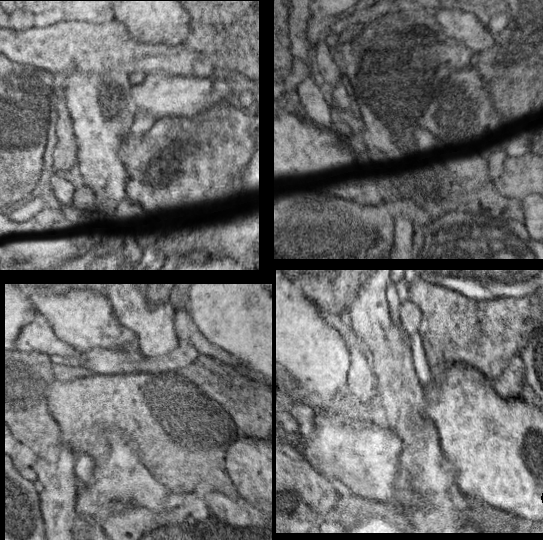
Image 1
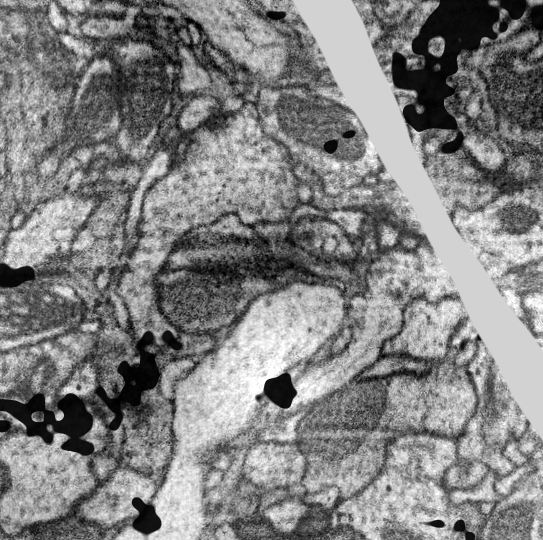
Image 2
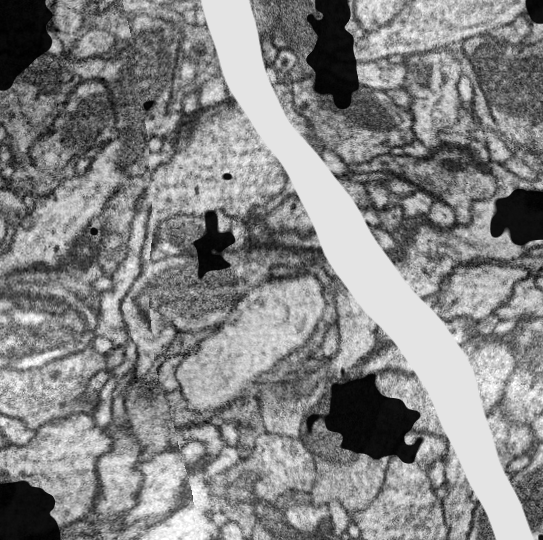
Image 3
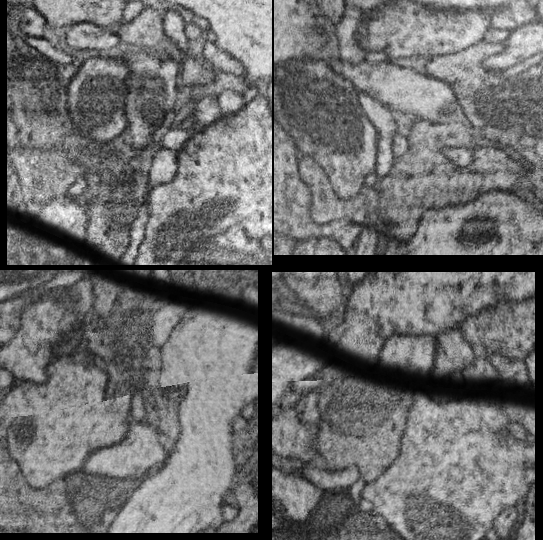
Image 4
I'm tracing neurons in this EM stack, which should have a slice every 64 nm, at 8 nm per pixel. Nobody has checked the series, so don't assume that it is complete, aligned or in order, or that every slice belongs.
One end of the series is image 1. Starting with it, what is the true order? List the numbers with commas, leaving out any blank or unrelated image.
1, 3, 2, 4

